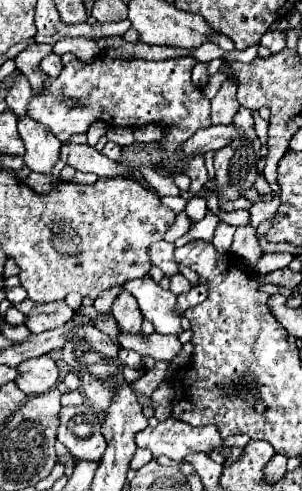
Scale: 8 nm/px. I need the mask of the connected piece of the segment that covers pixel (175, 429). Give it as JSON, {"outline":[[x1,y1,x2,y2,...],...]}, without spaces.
{"outline":[[170,415,166,421,160,421,154,429,146,427,136,433,136,445,150,449,154,457,166,455,174,461,180,461,188,453,198,451,218,451,224,457,230,455,230,447,224,445,224,439,216,425,194,427,176,419,174,415]]}

